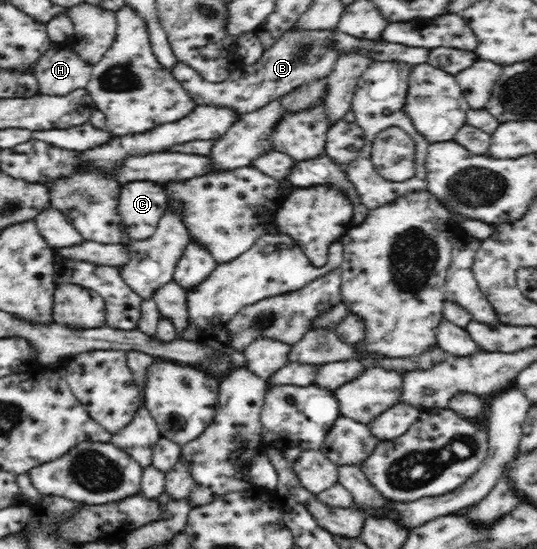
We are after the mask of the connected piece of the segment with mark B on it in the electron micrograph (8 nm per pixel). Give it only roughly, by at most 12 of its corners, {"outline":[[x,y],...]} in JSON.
{"outline":[[334,29],[283,32],[255,64],[209,82],[172,74],[196,106],[250,113],[326,77]]}

